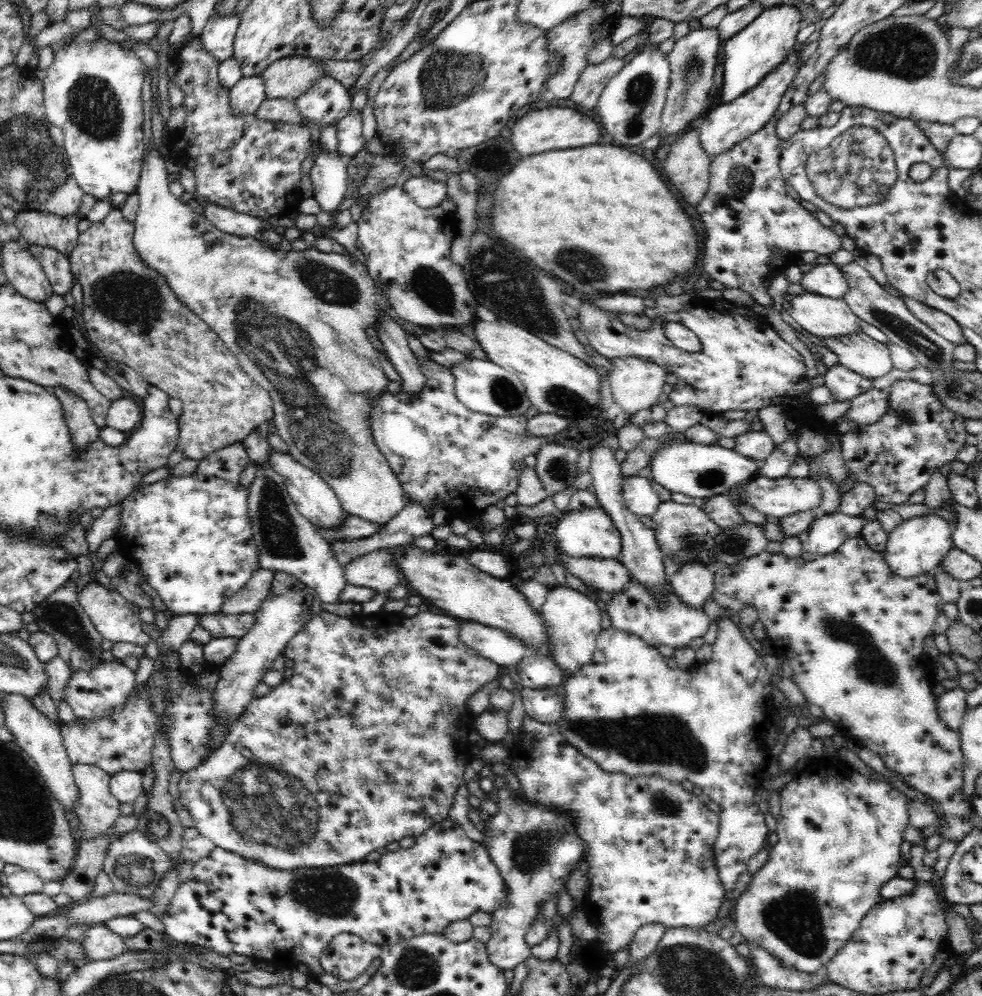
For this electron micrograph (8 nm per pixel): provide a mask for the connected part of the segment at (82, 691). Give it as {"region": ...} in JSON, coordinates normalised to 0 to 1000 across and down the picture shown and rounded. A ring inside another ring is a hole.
{"region":[[[116,661],[112,665],[102,663],[96,671],[77,671],[72,673],[71,680],[64,693],[64,704],[71,709],[77,721],[104,721],[114,715],[114,711],[122,711],[126,707],[130,695],[138,687],[140,674],[132,672],[126,664]]]}

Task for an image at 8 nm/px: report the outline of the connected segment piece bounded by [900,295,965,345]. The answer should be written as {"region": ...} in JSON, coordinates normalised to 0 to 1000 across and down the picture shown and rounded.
{"region":[[[919,296],[923,309],[933,320],[937,320],[941,326],[945,326],[949,332],[954,333],[959,339],[971,345],[983,343],[982,336],[978,332],[978,326],[968,320],[963,314],[947,309],[945,306]]]}

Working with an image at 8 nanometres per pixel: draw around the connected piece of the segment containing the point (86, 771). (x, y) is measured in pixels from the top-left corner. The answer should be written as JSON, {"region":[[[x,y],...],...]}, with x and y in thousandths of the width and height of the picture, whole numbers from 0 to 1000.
{"region":[[[76,767],[73,769],[73,786],[77,788],[77,803],[73,807],[76,843],[79,846],[96,843],[109,835],[119,826],[123,826],[123,805],[112,795],[113,778],[102,770],[93,767]]]}

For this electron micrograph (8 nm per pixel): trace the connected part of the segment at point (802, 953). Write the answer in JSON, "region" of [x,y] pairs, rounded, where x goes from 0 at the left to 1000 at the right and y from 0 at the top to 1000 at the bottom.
{"region":[[[868,777],[855,779],[855,781],[835,781],[835,779],[817,779],[817,781],[808,781],[804,785],[796,789],[793,796],[794,817],[791,820],[792,844],[786,848],[782,854],[782,861],[778,869],[767,878],[761,895],[757,896],[749,905],[747,933],[753,934],[766,949],[776,952],[782,956],[797,972],[801,974],[814,975],[819,977],[834,977],[851,959],[851,956],[858,952],[864,944],[868,943],[870,935],[876,932],[877,924],[883,916],[900,903],[896,900],[896,893],[907,882],[912,881],[914,861],[916,861],[916,845],[919,845],[919,833],[925,829],[925,813],[923,812],[923,803],[925,801],[919,798],[913,792],[908,791],[904,786],[898,783],[891,783],[879,779],[878,777]]]}

